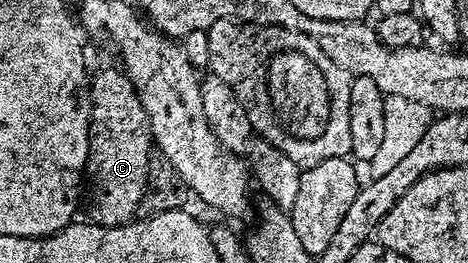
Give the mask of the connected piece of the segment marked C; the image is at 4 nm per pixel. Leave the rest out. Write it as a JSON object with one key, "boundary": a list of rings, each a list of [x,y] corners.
{"boundary":[[[122,67],[103,68],[89,80],[91,121],[85,184],[91,187],[95,203],[94,223],[114,226],[128,223],[136,215],[143,192],[148,191],[147,175],[153,155],[151,123],[141,98]]]}

